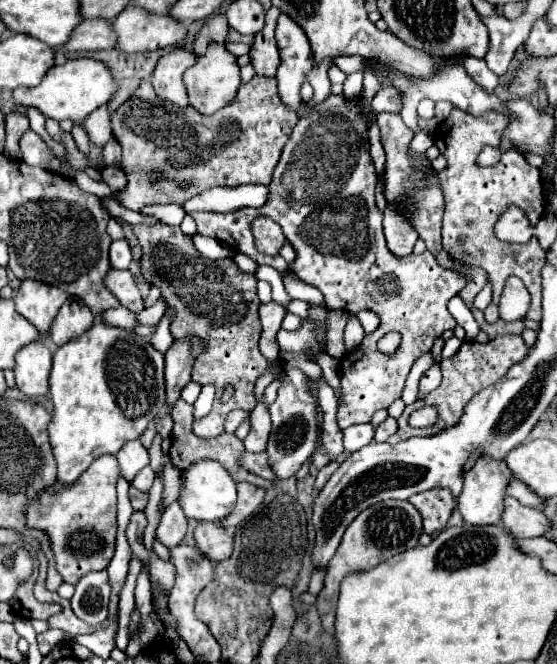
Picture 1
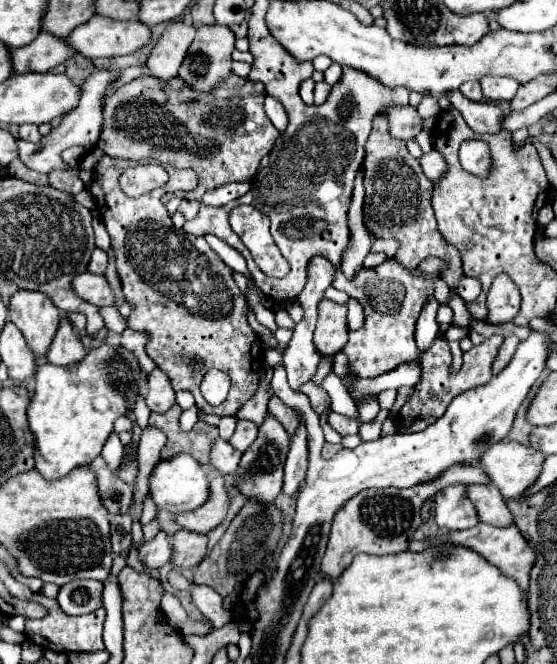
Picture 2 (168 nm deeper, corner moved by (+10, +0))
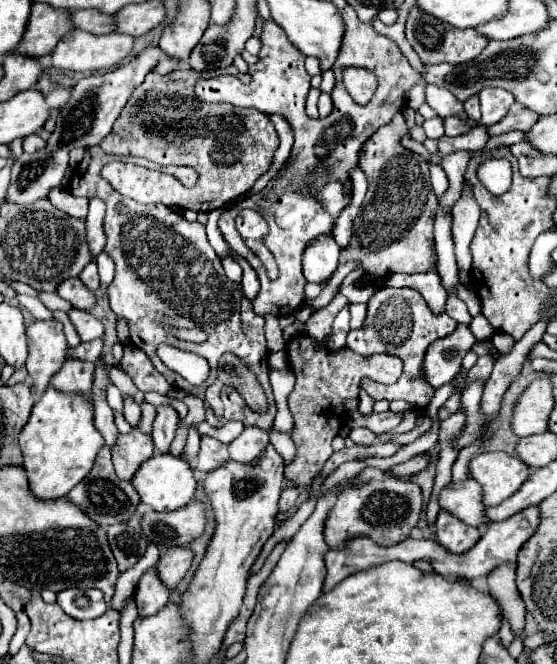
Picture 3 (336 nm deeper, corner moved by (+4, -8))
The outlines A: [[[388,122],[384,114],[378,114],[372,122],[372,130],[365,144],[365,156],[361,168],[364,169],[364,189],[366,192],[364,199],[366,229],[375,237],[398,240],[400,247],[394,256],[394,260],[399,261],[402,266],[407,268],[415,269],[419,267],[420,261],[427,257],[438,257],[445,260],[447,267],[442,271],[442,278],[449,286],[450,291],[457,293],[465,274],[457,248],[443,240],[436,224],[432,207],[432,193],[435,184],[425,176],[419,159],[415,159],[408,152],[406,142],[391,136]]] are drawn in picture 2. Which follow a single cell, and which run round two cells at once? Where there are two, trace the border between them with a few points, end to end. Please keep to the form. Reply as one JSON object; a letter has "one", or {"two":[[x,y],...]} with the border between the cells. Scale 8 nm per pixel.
{"A":"one"}

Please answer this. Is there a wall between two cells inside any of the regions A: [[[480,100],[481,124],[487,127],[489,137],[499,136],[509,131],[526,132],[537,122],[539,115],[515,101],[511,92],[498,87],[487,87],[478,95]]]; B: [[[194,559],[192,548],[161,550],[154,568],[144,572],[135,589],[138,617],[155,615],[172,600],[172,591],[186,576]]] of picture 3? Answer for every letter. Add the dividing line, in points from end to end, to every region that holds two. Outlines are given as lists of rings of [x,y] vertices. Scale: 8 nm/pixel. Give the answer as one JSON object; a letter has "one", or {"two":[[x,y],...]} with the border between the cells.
{"A":{"two":[[515,101],[499,121],[487,127]]},"B":{"two":[[154,566],[162,584],[170,592]]}}

